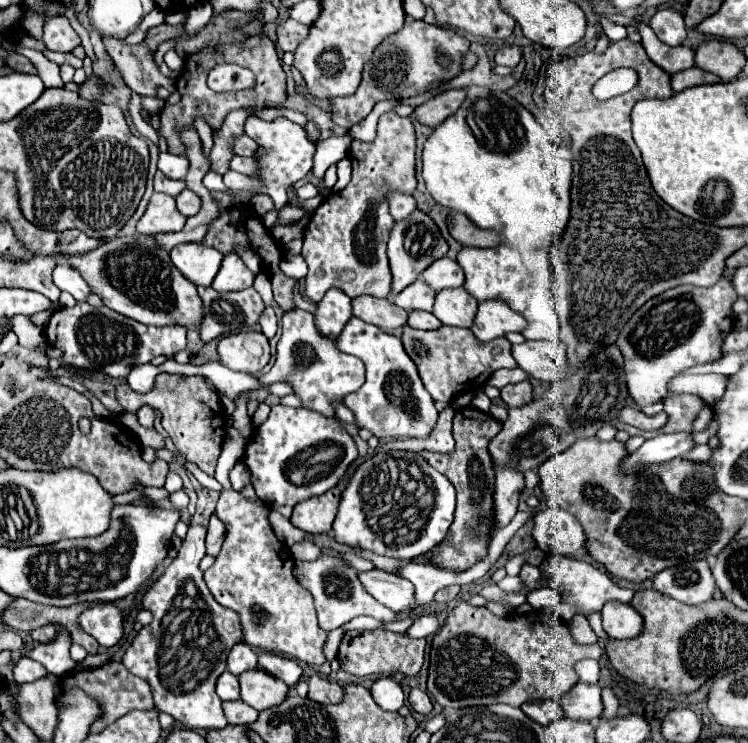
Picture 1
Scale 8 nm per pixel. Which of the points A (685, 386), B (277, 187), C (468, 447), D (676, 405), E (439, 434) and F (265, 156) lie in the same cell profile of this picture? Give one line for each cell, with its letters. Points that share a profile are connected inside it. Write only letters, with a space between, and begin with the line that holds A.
A
B F
C
D
E

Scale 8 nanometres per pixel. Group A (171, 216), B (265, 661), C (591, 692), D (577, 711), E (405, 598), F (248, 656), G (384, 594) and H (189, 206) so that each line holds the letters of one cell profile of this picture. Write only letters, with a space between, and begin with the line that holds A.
A
B
C D
E G
F
H

